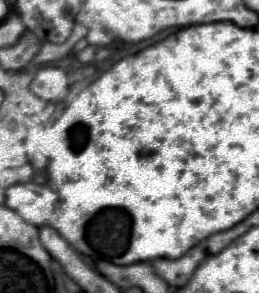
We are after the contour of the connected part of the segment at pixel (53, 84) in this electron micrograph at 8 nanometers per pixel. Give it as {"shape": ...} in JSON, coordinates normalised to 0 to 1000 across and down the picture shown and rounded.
{"shape":[[[158,229],[120,276],[120,311],[166,345],[243,345],[266,317],[259,249],[228,229]]]}

